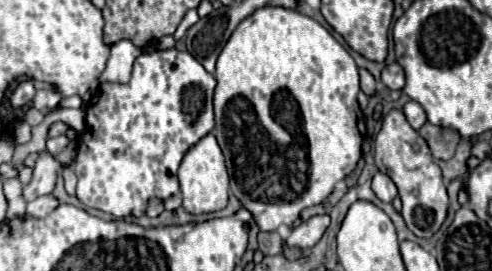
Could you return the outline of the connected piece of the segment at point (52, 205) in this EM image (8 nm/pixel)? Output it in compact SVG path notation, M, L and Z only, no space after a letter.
M37 197L35 201L27 203L27 215L31 215L31 217L47 217L59 205L61 203L55 197Z

